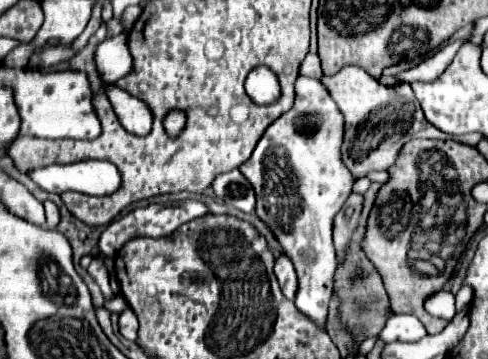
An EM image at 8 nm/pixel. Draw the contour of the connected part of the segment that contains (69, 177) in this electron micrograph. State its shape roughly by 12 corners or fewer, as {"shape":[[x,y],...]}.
{"shape":[[103,160],[35,168],[27,176],[55,194],[109,196],[121,186]]}

